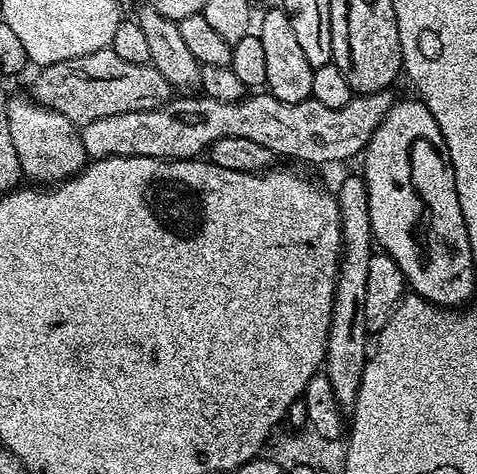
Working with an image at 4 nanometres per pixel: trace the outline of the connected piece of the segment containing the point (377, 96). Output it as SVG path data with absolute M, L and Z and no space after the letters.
M387 89L372 92L370 95L358 95L340 109L328 109L328 105L320 105L320 101L312 97L299 103L285 103L269 93L250 93L237 99L235 103L225 103L205 97L197 97L198 99L174 97L162 107L151 111L100 117L100 121L85 124L80 134L86 154L91 160L107 159L113 155L192 159L201 156L212 144L224 137L248 137L248 141L256 141L256 145L264 145L264 149L268 149L276 157L282 158L283 155L286 159L299 159L302 163L342 163L353 155L358 157L365 152L372 133L376 133L380 121L396 102L396 95L392 92L393 90Z

